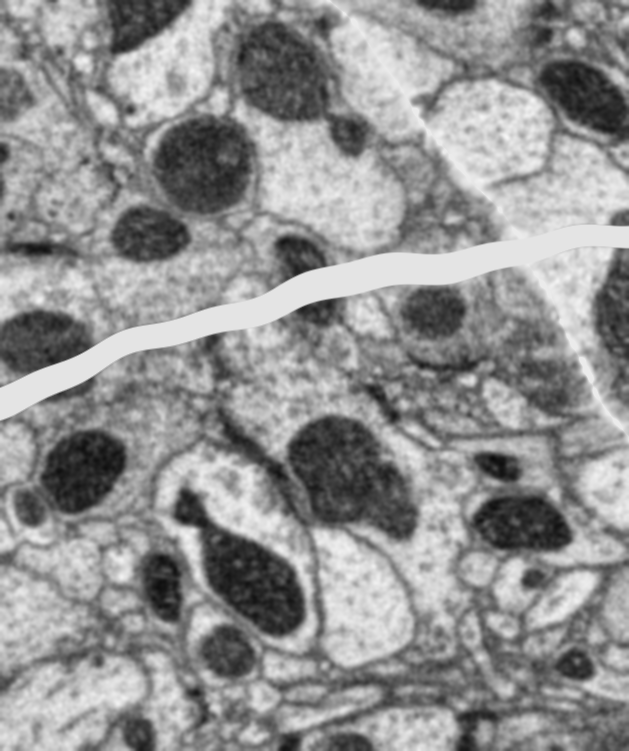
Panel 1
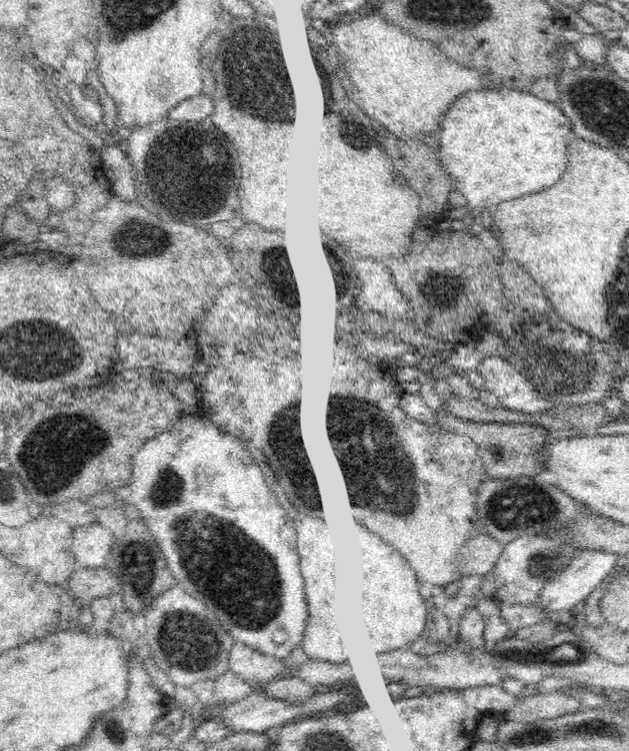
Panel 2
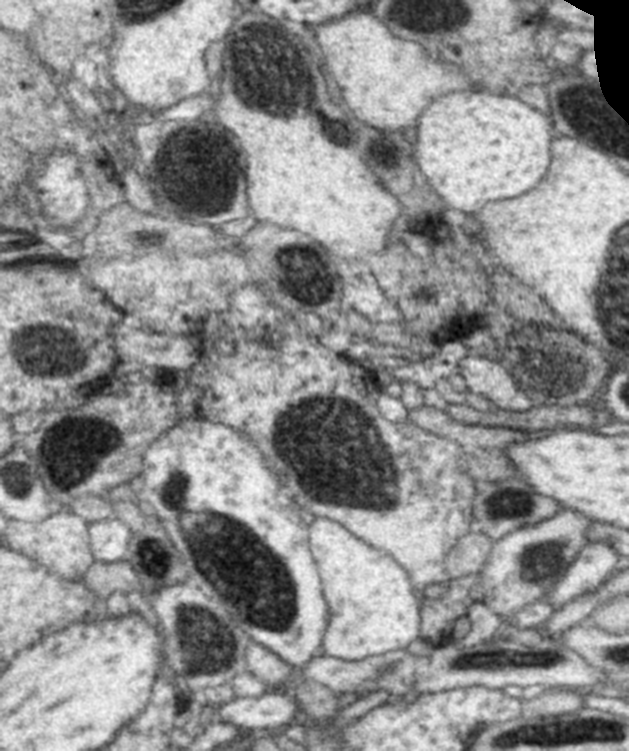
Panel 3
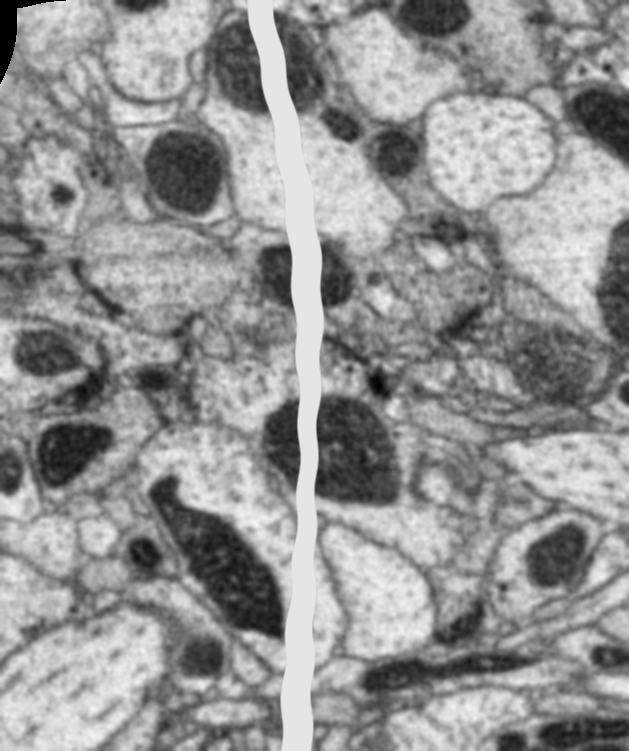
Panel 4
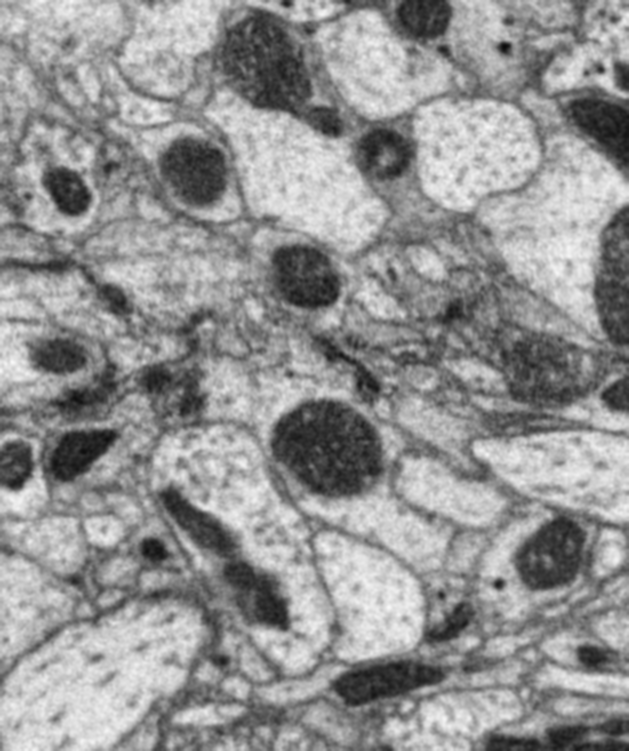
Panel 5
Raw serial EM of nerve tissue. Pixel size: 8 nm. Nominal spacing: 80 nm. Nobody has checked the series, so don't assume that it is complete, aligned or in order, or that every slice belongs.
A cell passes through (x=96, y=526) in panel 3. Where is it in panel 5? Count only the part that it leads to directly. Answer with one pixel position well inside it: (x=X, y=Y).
(x=107, y=531)

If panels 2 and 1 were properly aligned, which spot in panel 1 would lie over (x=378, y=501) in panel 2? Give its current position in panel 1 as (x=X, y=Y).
(x=370, y=515)

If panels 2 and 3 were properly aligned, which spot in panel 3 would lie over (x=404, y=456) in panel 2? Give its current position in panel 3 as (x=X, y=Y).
(x=388, y=458)

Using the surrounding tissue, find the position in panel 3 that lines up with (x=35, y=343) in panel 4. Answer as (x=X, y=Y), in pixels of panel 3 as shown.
(x=41, y=343)

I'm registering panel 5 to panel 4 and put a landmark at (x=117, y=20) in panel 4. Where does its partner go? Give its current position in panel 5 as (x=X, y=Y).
(x=128, y=19)

